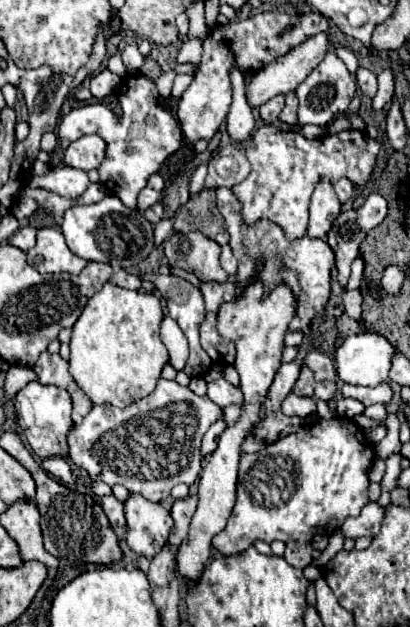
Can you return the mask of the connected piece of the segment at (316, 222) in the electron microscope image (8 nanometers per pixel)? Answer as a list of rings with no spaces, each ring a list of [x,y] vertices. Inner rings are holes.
[[[318,183],[310,203],[310,223],[306,231],[308,237],[324,239],[338,215],[340,215],[340,201],[334,193],[334,187],[330,183]]]

